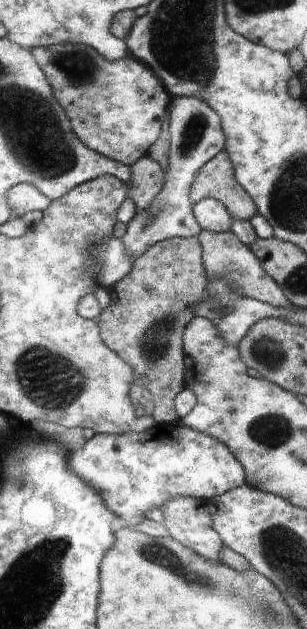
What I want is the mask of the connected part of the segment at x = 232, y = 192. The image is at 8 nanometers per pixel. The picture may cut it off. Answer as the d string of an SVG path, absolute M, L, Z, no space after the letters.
M225 148L199 169L198 176L193 180L190 197L193 204L204 198L218 199L235 219L250 220L258 212L255 201L237 182Z

